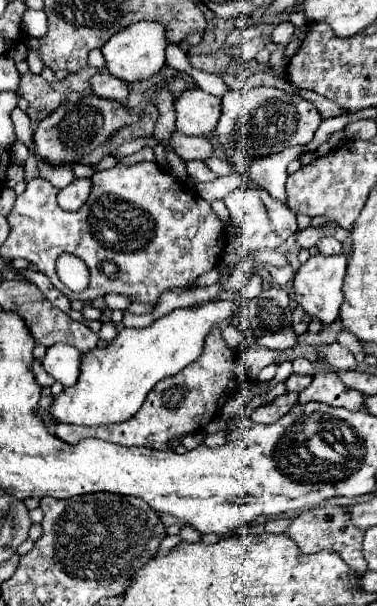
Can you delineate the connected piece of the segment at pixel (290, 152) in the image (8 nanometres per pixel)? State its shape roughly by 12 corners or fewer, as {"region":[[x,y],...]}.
{"region":[[290,147],[254,159],[252,181],[286,203],[286,167],[302,155]]}

